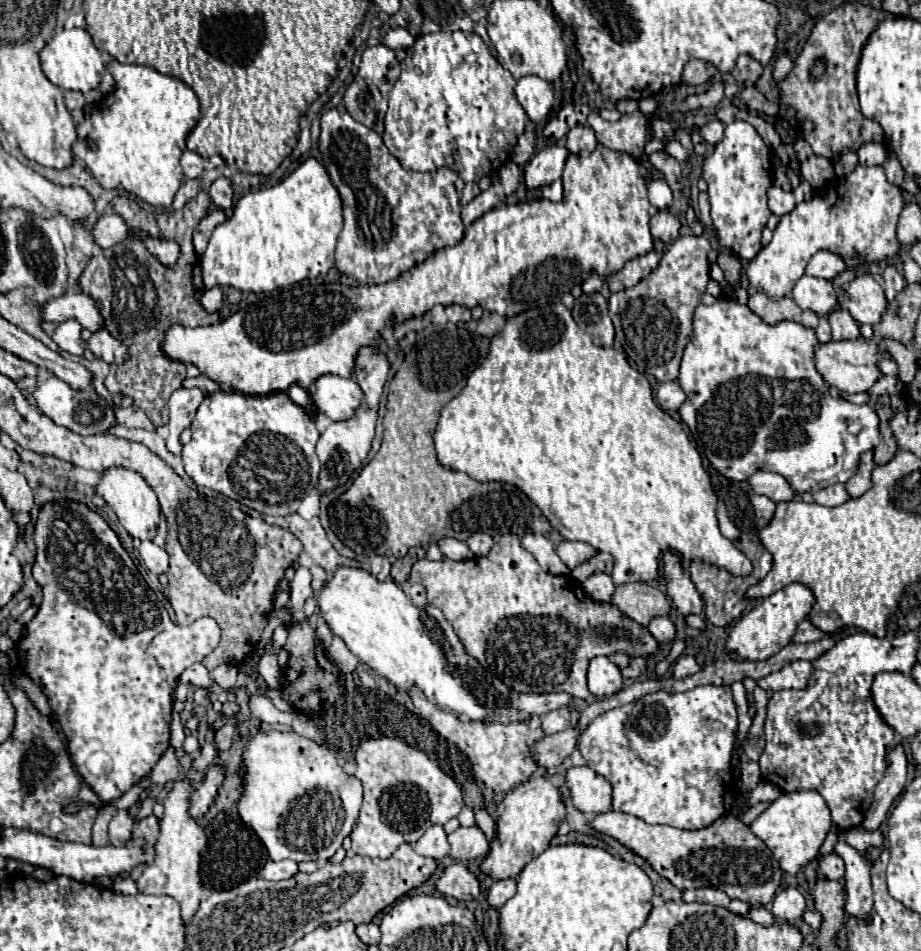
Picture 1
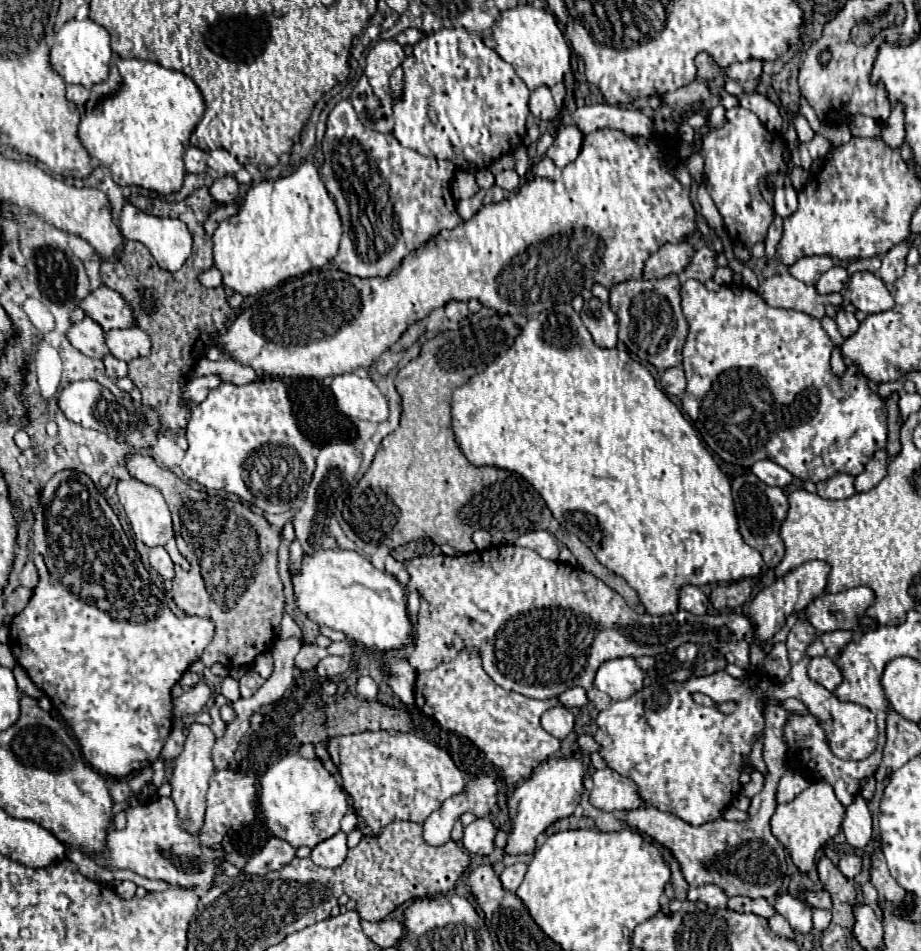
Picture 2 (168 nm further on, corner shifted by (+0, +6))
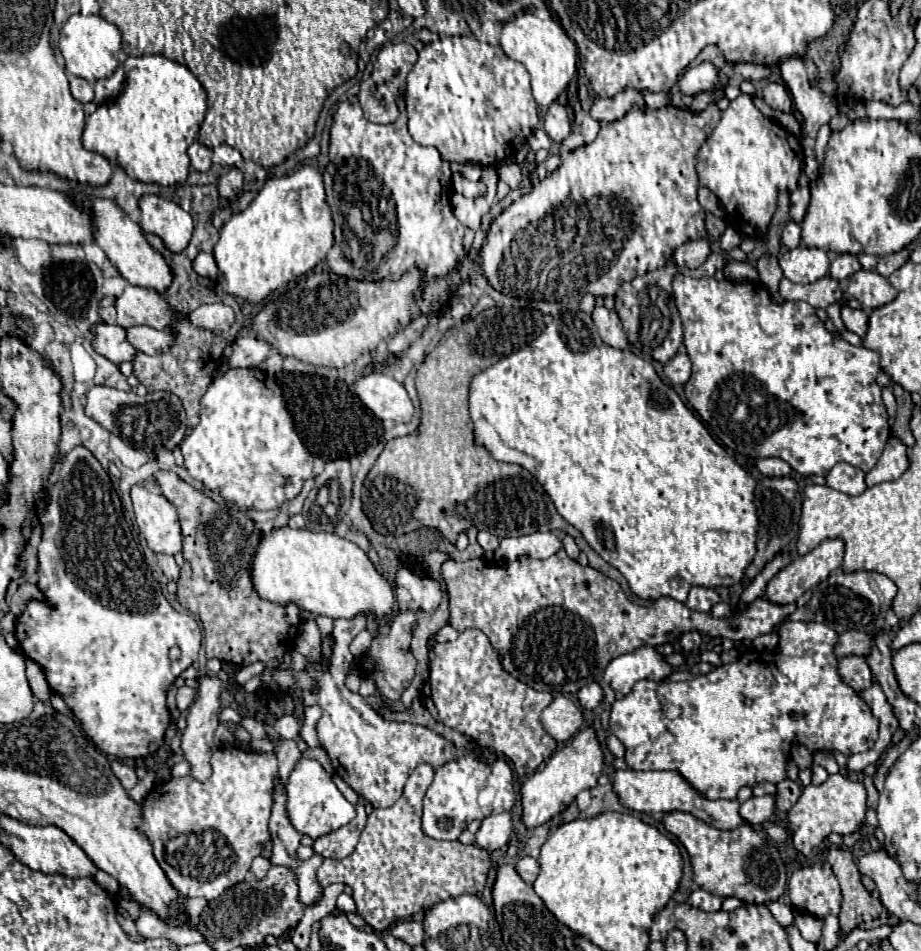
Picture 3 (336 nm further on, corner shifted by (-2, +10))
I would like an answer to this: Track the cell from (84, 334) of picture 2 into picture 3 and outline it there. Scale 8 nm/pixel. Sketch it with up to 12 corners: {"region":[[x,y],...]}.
{"region":[[98,324],[94,348],[114,364],[138,350],[118,324]]}

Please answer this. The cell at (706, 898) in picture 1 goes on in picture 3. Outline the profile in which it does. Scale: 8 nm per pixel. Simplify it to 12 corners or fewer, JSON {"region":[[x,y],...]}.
{"region":[[694,890],[688,904],[704,910],[718,912],[722,898],[706,890]]}

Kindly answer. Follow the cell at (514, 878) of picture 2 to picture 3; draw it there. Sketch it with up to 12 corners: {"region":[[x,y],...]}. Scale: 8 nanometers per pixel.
{"region":[[530,856],[518,860],[516,870],[532,884],[540,872],[538,860]]}

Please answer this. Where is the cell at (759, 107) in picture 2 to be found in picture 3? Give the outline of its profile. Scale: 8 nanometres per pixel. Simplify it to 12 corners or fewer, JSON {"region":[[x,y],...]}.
{"region":[[770,82],[762,92],[772,110],[790,112],[792,98],[784,84]]}

